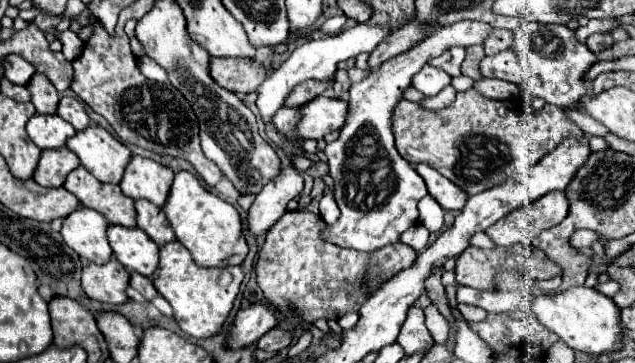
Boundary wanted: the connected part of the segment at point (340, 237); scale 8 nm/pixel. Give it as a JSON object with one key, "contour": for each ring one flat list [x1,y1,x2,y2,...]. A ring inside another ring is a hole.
{"contour":[[462,20,434,30,412,50,386,60,372,70,362,82,350,88,350,116,340,132,340,138,326,146,330,176,334,178,334,198,340,208,340,218,326,226,324,240,358,252,374,252,386,244,398,242,400,234,418,222,418,202,428,194,422,176,414,166,400,156,390,130,390,116,402,92,410,86,412,76,442,50,452,46,482,44,492,32,490,24]]}

